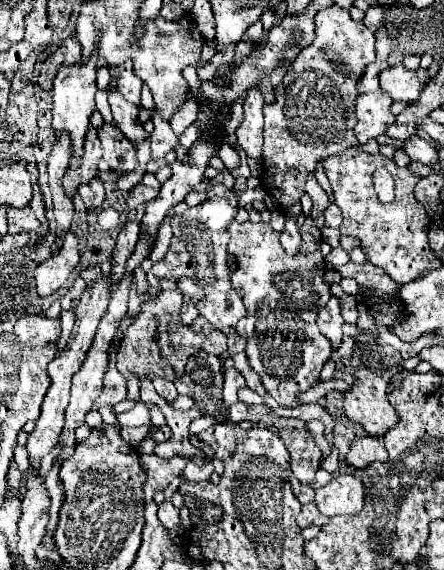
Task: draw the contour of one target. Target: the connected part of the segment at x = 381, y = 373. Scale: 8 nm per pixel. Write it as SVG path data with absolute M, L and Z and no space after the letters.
M370 347L370 349L354 349L352 367L356 369L356 383L348 393L344 393L344 413L350 421L360 423L370 437L384 437L388 429L398 423L398 413L388 401L388 385L390 379L402 371L402 357L392 357L392 351L386 347Z

